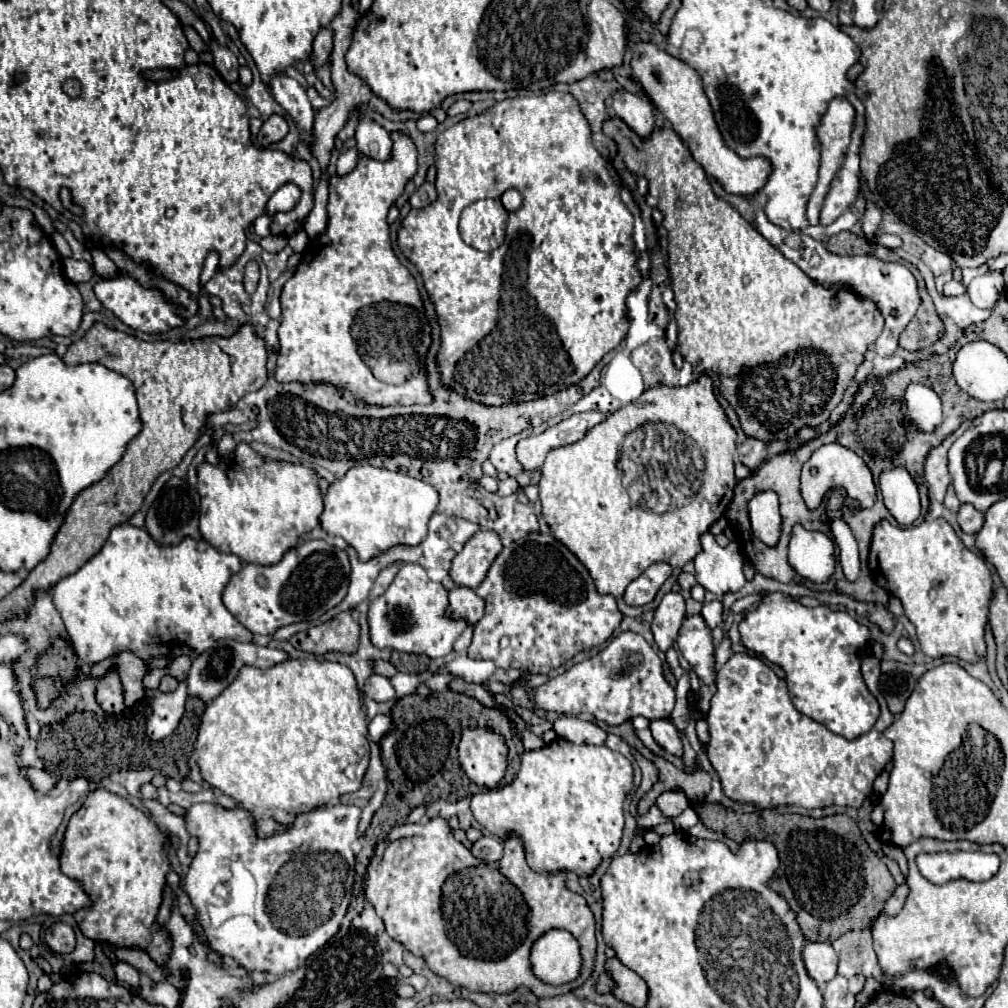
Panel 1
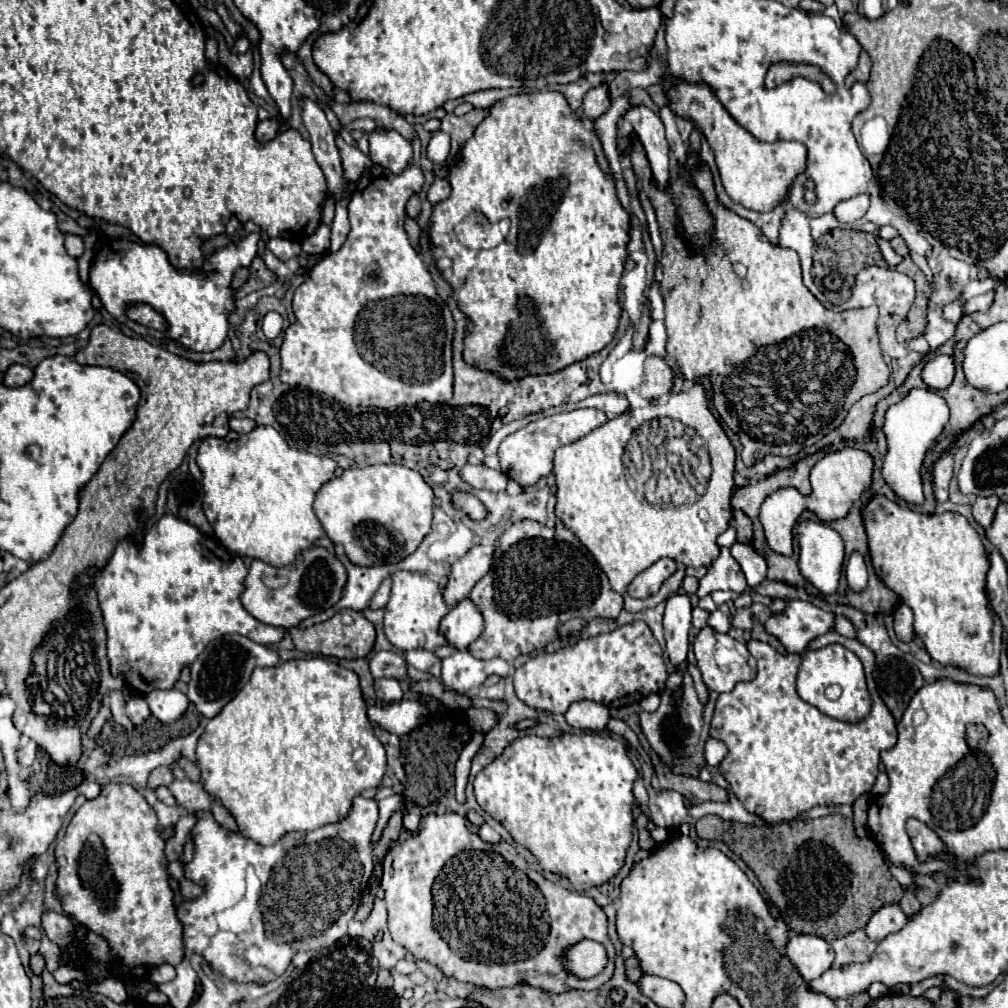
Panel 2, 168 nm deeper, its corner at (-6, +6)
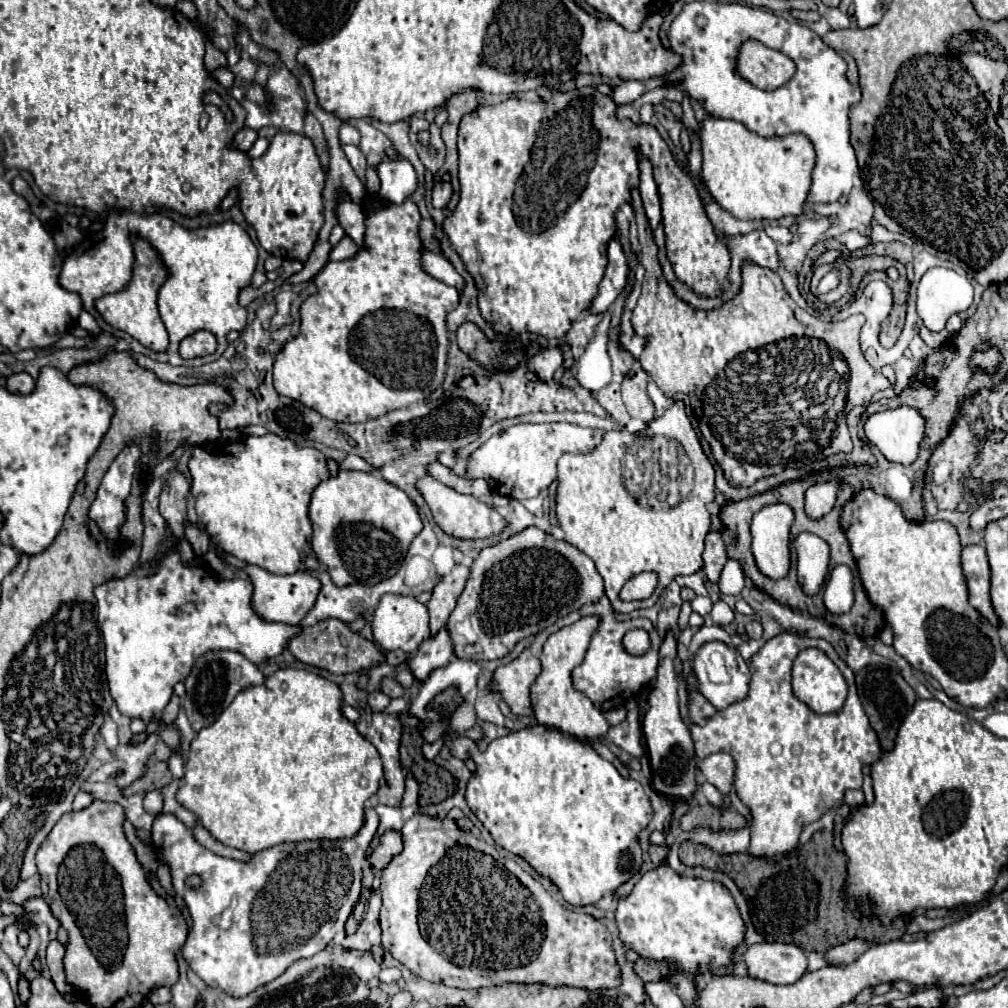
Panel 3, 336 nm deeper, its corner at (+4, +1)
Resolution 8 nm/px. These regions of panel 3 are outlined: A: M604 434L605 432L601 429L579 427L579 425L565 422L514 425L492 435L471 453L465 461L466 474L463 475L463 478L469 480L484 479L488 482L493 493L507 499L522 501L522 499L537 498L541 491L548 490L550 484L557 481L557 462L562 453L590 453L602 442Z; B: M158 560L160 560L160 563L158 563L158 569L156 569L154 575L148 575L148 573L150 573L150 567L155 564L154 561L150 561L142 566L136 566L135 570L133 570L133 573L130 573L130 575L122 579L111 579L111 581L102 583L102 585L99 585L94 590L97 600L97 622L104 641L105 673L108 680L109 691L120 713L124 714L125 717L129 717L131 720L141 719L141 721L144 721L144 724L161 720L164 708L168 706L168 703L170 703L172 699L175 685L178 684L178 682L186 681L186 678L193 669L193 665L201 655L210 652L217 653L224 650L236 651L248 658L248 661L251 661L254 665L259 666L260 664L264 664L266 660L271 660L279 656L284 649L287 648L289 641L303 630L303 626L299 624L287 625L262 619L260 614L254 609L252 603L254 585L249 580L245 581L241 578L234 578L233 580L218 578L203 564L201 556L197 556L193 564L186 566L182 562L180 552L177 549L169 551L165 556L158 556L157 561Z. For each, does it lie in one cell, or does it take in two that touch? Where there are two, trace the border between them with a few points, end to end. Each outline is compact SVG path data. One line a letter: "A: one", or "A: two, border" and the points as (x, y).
A: one
B: one

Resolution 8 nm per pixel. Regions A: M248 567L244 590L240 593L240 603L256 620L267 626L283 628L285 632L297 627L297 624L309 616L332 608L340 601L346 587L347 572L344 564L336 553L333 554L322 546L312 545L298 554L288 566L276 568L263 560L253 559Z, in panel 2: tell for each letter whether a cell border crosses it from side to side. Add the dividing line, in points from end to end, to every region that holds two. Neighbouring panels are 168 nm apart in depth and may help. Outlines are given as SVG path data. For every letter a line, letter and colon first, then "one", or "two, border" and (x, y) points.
A: one

